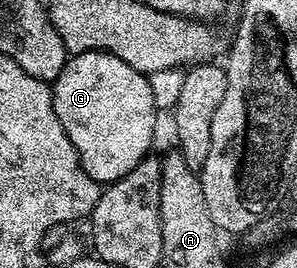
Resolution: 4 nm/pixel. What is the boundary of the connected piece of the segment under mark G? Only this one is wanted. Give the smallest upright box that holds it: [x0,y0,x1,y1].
[51,50,158,184]

